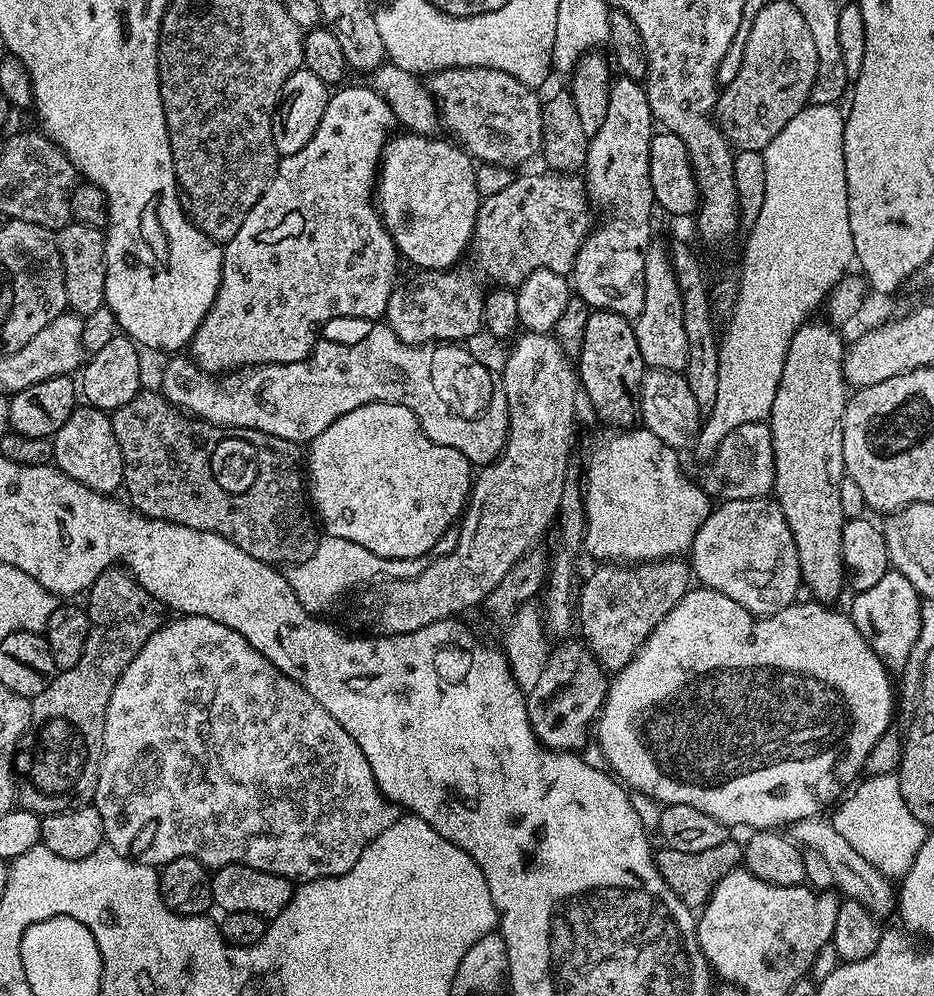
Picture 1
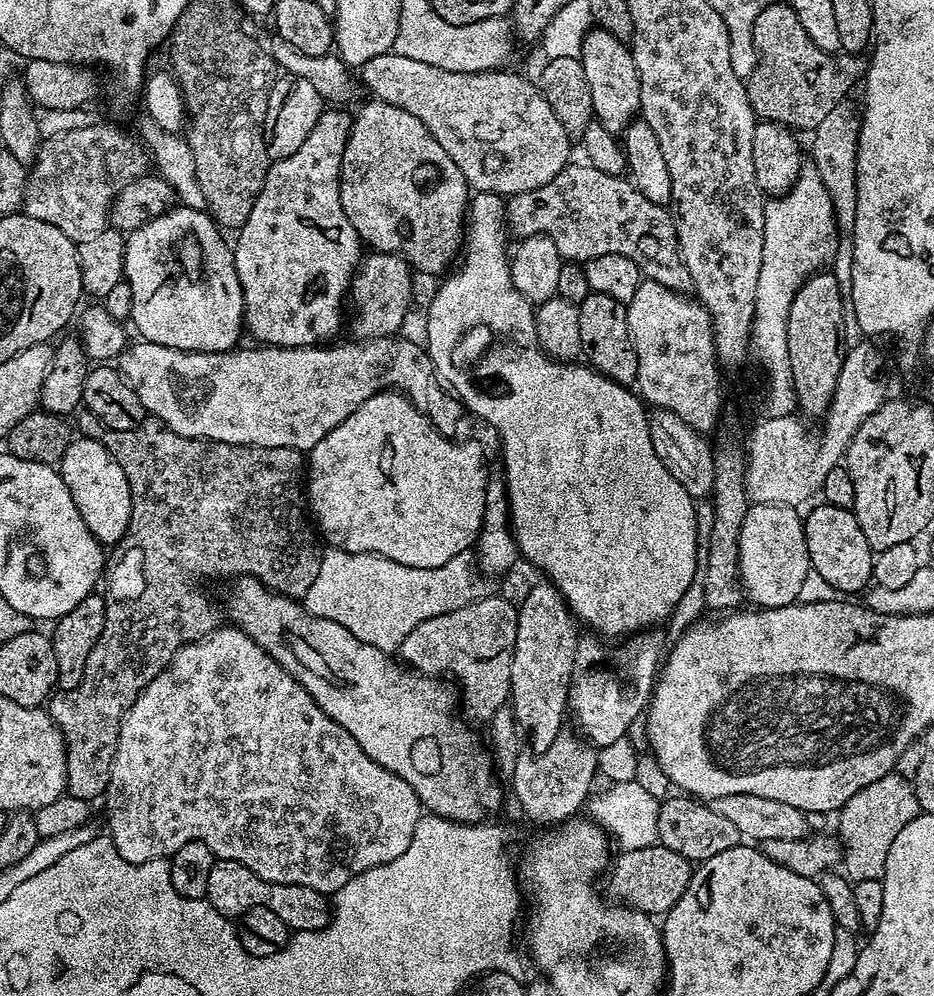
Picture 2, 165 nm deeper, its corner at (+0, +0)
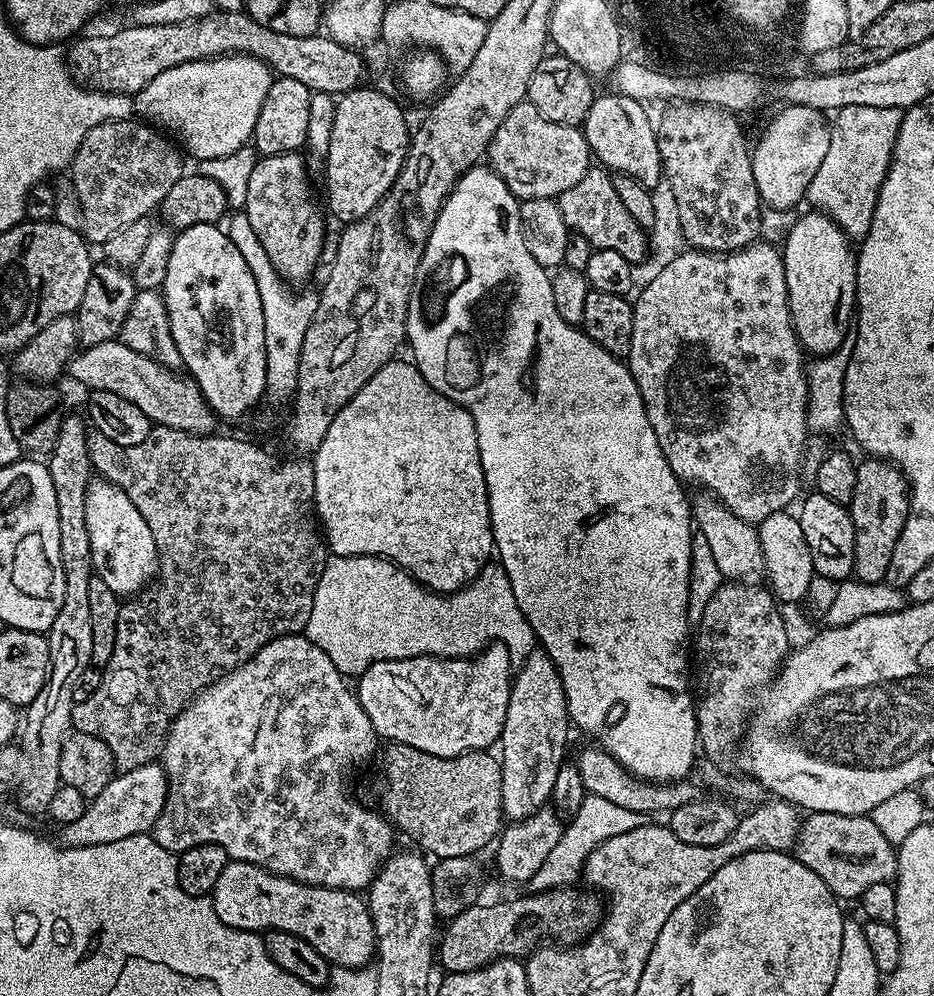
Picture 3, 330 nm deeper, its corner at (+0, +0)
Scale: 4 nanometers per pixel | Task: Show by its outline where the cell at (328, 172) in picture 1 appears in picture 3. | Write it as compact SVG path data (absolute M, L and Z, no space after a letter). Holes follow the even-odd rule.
M299 151L294 152L283 152L277 156L260 156L257 164L254 166L253 173L250 174L249 185L246 189L246 200L243 206L243 211L249 216L250 224L254 228L254 233L258 236L259 242L261 242L263 249L266 250L270 256L270 261L272 261L275 270L280 272L289 282L297 282L296 280L304 280L312 271L316 268L316 263L320 260L320 255L324 252L324 216L325 213L322 211L320 213L320 208L316 205L316 200L312 197L312 192L308 189L308 168L304 165L306 163L305 157L301 155Z

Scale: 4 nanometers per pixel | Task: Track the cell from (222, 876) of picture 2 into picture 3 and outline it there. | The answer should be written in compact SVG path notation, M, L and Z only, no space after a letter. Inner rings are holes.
M232 860L222 870L218 882L214 882L214 890L210 894L210 899L212 908L226 926L257 934L263 934L269 930L289 932L310 942L310 946L314 946L314 950L318 950L318 954L322 954L328 959L329 965L342 968L362 968L373 959L376 950L376 931L372 913L368 911L367 903L355 892L347 892L341 888L303 884L285 876L275 876L273 872L268 872L265 868L259 868L241 860Z

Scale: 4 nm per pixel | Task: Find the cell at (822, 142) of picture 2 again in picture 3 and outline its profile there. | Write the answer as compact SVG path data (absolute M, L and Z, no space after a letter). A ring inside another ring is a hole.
M846 106L831 121L830 150L826 150L826 158L810 182L806 200L813 209L829 216L853 242L868 237L880 187L892 164L901 115L898 108Z

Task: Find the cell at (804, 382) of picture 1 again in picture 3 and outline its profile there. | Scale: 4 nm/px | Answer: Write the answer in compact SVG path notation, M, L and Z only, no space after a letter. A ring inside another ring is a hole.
M808 210L792 224L788 237L782 243L786 294L790 306L790 318L800 340L800 347L813 357L831 354L842 346L847 330L854 320L856 310L856 252L853 241L829 216L819 210Z

